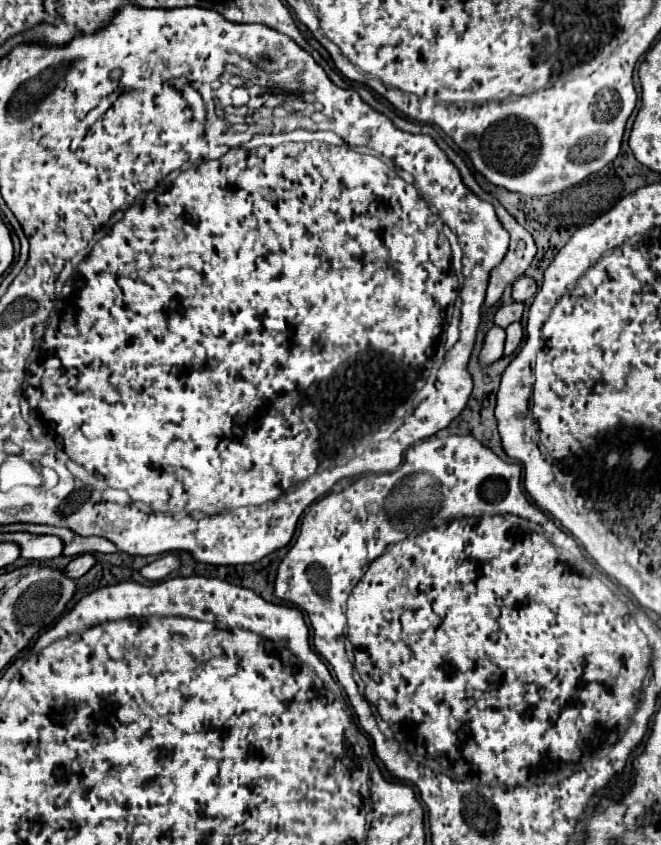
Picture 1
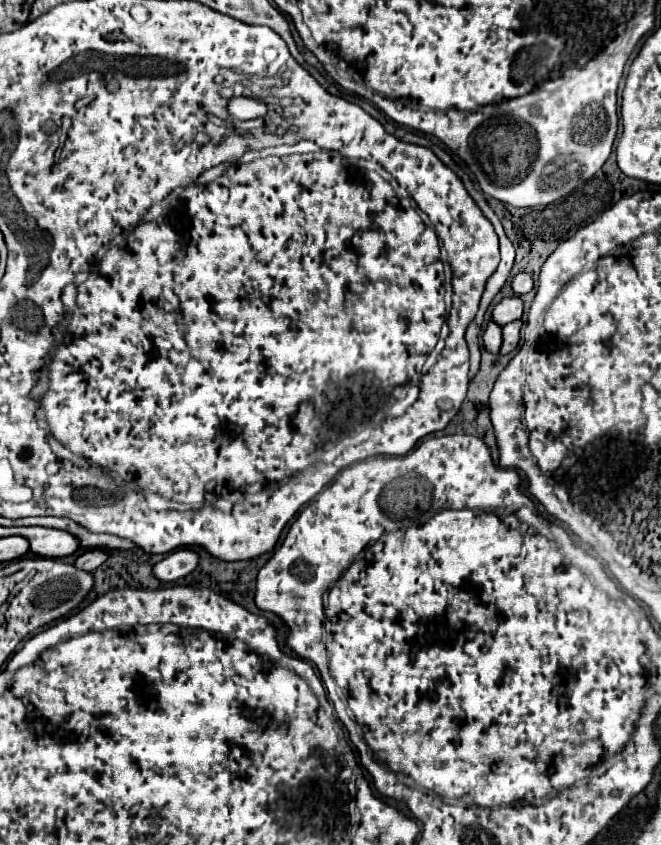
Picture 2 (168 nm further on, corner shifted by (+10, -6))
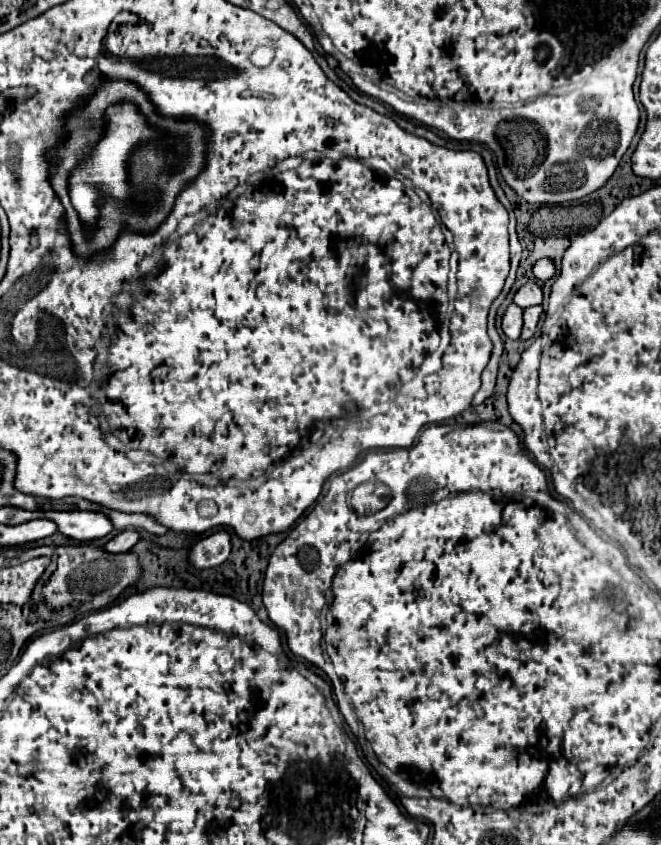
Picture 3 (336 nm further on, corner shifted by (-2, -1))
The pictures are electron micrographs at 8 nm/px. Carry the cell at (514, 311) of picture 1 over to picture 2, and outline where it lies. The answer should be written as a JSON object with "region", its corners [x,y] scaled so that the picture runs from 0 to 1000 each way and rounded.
{"region":[[[784,350],[762,353],[744,369],[744,381],[753,381],[753,386],[762,386],[769,381],[778,381],[790,374],[790,355]]]}

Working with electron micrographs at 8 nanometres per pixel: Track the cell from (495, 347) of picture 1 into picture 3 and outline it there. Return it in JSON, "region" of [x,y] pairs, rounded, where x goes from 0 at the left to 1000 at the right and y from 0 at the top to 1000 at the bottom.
{"region":[[[769,361],[762,375],[759,375],[759,389],[772,401],[784,401],[787,392],[790,392],[790,370],[793,366],[784,361]]]}

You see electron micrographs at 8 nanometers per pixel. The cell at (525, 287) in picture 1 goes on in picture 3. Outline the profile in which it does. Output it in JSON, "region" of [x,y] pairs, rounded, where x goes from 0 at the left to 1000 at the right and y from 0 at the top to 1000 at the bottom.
{"region":[[[829,304],[817,307],[817,309],[808,314],[808,325],[811,325],[817,333],[832,330],[838,323],[841,323],[841,311],[838,311],[835,307],[829,307]]]}

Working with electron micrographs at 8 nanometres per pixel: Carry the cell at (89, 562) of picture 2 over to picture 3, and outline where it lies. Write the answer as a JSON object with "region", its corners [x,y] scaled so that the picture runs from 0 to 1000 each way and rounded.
{"region":[[[191,626],[191,628],[182,628],[175,636],[169,636],[163,643],[160,643],[160,652],[166,654],[188,654],[188,652],[197,652],[212,638],[212,631],[206,626]]]}

